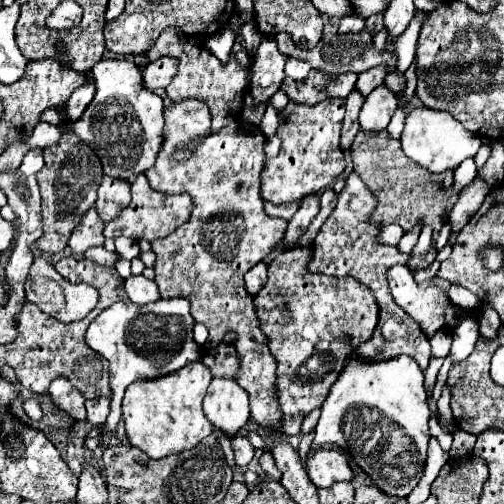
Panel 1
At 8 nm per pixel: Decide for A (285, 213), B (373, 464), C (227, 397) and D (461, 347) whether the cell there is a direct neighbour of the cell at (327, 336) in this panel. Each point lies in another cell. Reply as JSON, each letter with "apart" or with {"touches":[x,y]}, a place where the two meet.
{"A":"apart","B":{"touches":[336,379]},"C":"apart","D":"apart"}

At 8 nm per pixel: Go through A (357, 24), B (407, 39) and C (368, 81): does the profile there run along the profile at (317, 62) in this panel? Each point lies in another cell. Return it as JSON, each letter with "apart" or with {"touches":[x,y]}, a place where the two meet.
{"A":{"touches":[350,32]},"B":{"touches":[397,62]},"C":{"touches":[373,68]}}

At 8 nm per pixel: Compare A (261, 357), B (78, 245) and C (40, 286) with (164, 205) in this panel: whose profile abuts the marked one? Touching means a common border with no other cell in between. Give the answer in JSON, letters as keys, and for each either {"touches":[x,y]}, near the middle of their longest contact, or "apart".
{"A":{"touches":[170,195]},"B":{"touches":[103,231]},"C":"apart"}

